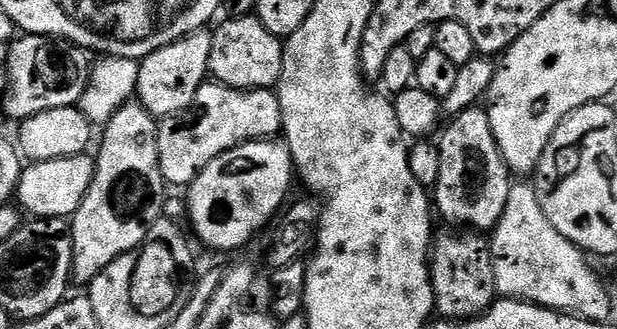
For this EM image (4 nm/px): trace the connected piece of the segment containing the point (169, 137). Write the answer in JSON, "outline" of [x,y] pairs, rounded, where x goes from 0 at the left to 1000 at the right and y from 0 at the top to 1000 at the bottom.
{"outline":[[[334,246],[316,304],[293,347],[256,380],[258,511],[276,568],[305,568],[361,462],[395,432],[442,426],[455,407],[455,331],[442,274],[378,274],[357,249]]]}

